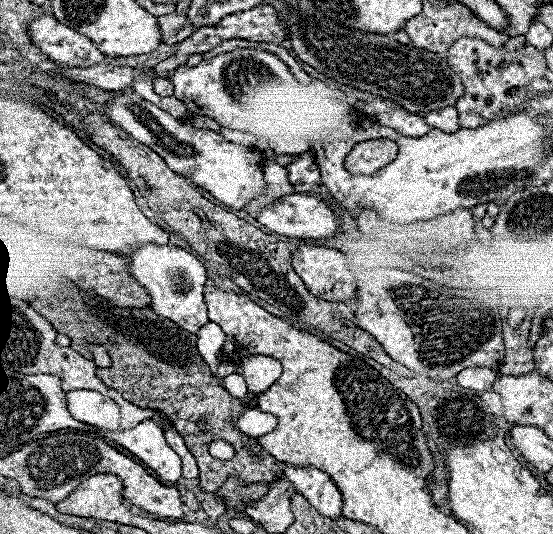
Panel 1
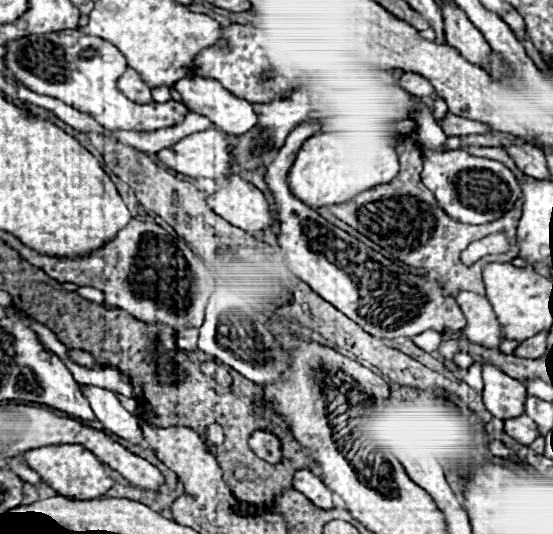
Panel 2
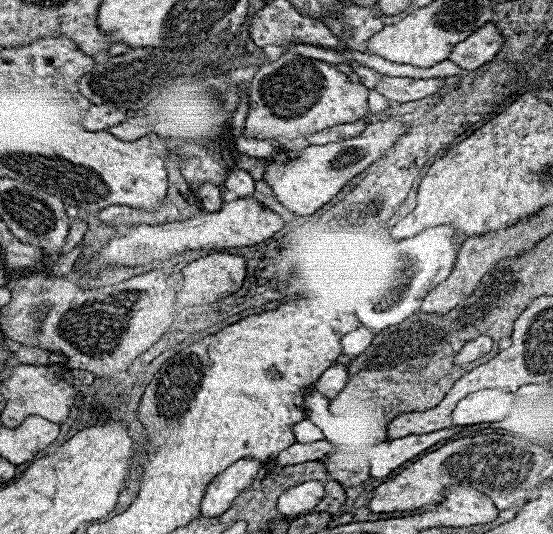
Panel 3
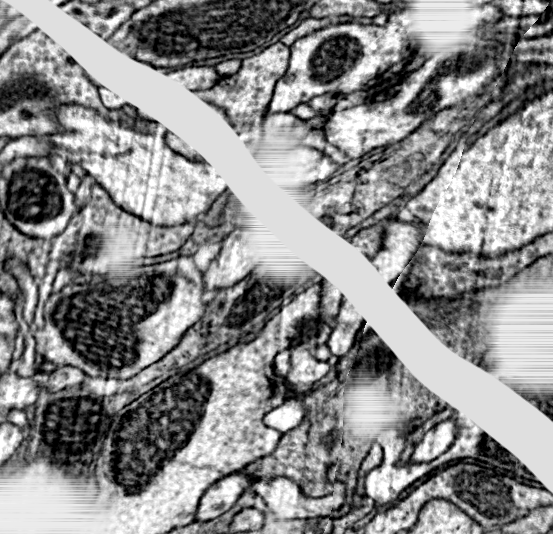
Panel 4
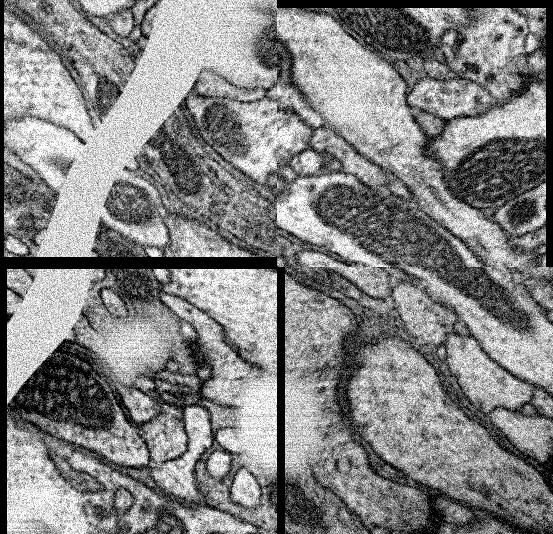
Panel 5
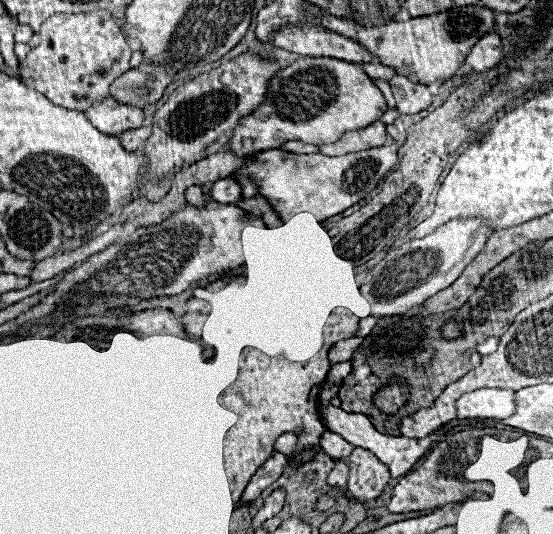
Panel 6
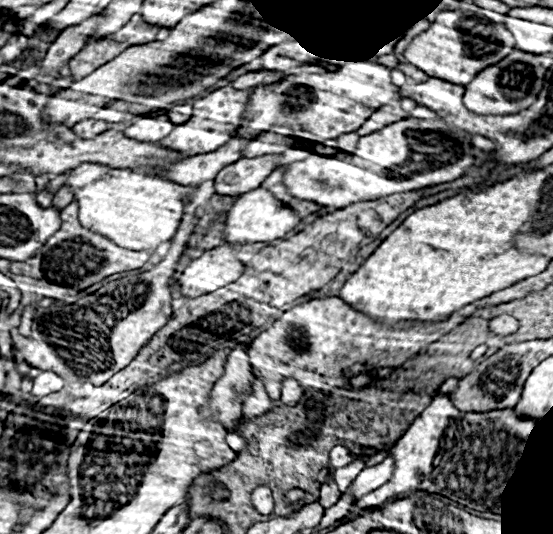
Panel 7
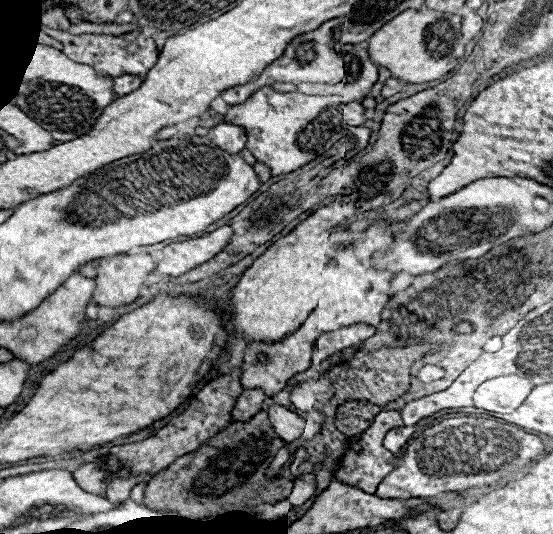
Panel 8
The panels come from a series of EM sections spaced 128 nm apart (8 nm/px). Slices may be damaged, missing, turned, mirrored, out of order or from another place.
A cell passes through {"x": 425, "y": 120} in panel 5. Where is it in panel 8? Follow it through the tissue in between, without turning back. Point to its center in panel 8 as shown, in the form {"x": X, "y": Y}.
{"x": 122, "y": 84}

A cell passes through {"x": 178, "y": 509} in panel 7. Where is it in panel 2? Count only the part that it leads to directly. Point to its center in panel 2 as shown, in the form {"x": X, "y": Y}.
{"x": 307, "y": 482}

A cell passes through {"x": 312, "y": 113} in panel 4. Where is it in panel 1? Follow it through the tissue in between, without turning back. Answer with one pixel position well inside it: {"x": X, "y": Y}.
{"x": 281, "y": 144}

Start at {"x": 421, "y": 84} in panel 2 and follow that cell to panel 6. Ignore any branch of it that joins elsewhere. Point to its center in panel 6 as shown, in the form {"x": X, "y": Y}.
{"x": 109, "y": 117}

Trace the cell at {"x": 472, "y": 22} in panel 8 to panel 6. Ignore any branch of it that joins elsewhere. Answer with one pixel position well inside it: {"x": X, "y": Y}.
{"x": 488, "y": 53}

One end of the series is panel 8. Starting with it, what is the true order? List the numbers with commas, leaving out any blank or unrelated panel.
8, 5, 6, 3, 1, 4, 7, 2

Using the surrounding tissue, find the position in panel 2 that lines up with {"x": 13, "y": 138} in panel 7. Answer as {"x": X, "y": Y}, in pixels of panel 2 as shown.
{"x": 483, "y": 97}

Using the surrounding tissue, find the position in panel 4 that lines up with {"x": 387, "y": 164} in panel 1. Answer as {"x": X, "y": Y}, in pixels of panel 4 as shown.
{"x": 168, "y": 153}

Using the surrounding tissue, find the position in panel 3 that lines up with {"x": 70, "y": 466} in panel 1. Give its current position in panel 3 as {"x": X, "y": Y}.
{"x": 487, "y": 471}

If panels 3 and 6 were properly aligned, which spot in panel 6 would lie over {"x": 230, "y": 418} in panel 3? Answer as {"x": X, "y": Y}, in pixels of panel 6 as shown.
{"x": 259, "y": 426}

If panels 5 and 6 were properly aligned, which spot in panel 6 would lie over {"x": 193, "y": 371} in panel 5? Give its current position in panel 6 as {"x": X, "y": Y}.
{"x": 346, "y": 407}

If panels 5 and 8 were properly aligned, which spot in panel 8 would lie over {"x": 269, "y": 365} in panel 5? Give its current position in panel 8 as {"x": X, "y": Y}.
{"x": 273, "y": 348}

